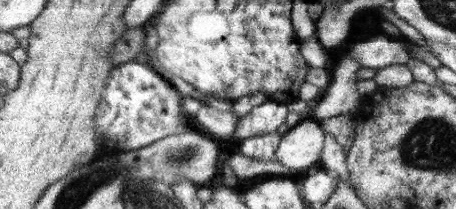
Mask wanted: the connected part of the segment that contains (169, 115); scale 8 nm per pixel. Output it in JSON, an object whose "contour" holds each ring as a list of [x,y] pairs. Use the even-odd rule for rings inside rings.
{"contour":[[[133,60],[114,66],[94,117],[98,136],[104,145],[113,139],[117,141],[118,151],[138,150],[187,129],[181,109],[181,95],[159,73],[149,69],[149,65]]]}

